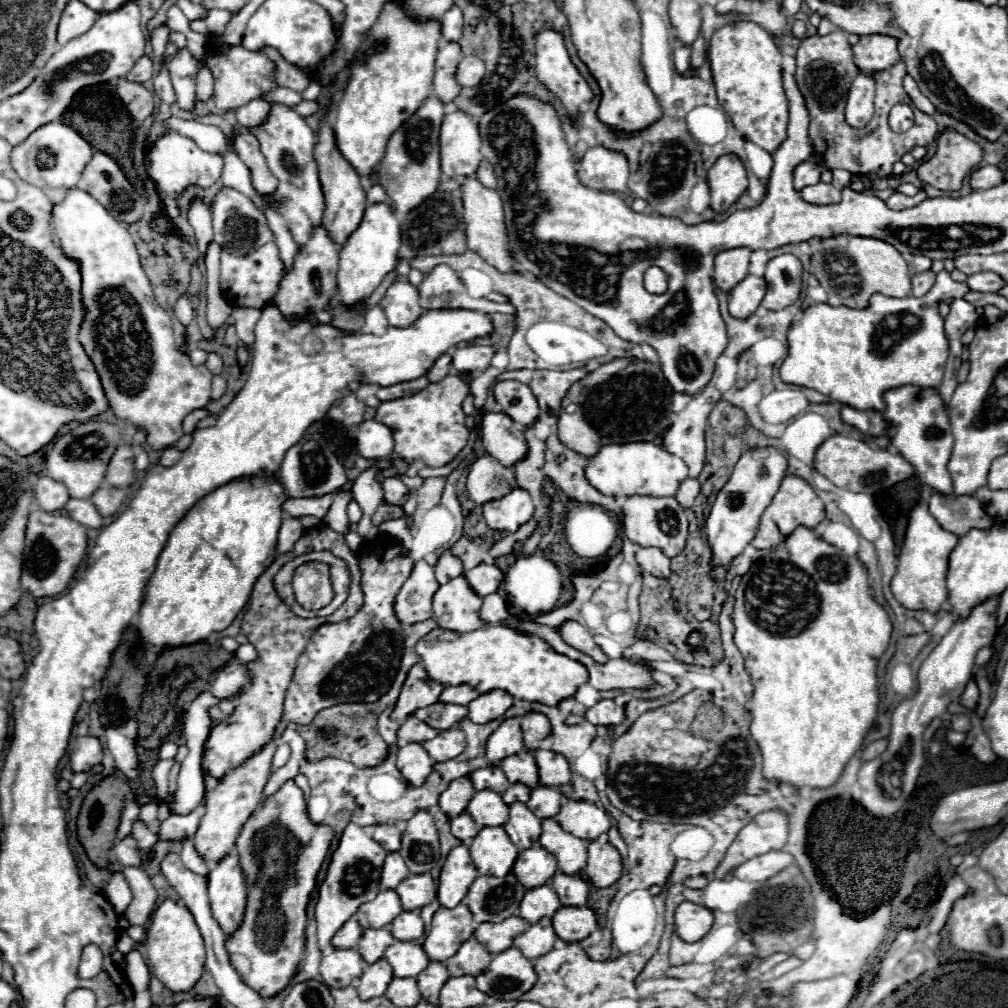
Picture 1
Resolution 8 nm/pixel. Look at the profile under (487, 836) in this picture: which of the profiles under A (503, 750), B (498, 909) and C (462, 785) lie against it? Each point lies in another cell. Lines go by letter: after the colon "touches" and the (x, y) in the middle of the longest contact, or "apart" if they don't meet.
A: apart
B: touches (495, 876)
C: apart

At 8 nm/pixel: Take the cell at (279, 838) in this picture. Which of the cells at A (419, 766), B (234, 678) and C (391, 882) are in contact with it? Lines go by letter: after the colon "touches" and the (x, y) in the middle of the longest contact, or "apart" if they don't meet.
A: apart
B: apart
C: apart

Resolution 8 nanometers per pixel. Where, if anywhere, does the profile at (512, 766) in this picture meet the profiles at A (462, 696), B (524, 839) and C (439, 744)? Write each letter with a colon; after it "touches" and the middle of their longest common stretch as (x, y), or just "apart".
A: apart
B: apart
C: apart

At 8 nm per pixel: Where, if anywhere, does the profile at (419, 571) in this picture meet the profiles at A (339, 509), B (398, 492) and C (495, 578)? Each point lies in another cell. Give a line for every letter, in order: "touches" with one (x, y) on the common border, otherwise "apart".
A: apart
B: apart
C: apart

